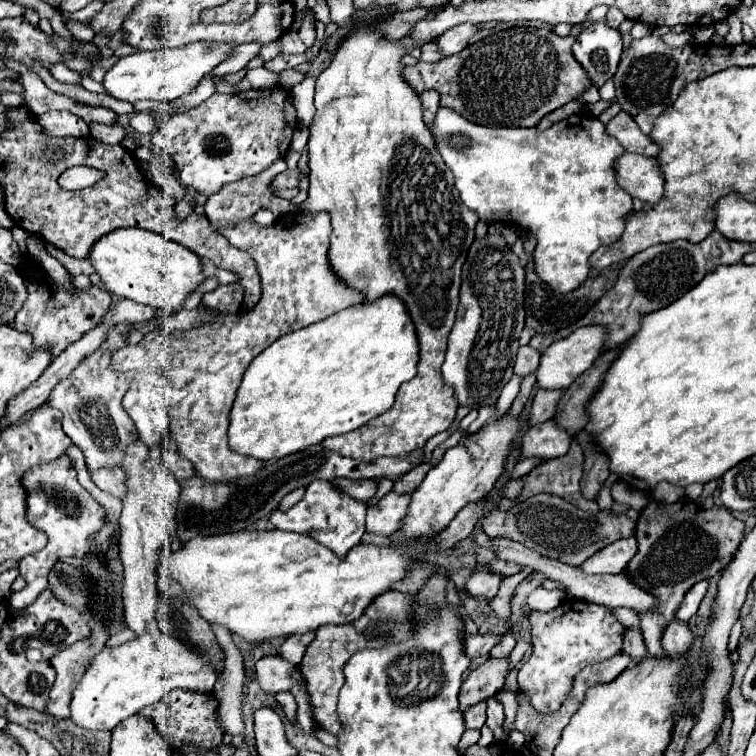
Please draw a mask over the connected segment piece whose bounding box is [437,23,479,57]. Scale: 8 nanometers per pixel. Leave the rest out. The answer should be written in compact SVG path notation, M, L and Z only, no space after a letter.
M463 23L463 25L457 25L457 27L451 27L449 31L445 31L439 39L437 39L437 45L441 47L443 55L455 55L459 51L463 51L469 43L469 39L479 31L479 25L475 23Z

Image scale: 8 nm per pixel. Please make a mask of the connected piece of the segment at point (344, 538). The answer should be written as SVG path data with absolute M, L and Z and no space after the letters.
M315 481L307 487L305 497L293 505L293 509L289 511L273 511L269 521L283 531L297 531L297 533L305 533L313 539L317 539L319 543L323 543L325 547L329 547L331 551L335 551L337 557L345 557L345 553L355 547L361 541L361 535L365 533L365 513L367 505L363 501L357 501L353 497L349 497L347 493L339 491L337 487L333 487L333 483L329 481Z

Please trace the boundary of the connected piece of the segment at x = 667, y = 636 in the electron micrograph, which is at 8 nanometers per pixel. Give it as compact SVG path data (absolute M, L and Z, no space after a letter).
M671 621L661 635L663 651L669 651L669 655L683 653L685 649L689 649L691 643L693 643L691 629L685 623L679 623L679 621Z

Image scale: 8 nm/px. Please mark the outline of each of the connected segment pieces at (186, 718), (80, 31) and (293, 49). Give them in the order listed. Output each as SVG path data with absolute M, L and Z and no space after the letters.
M171 691L167 697L167 745L177 749L183 743L197 743L201 747L217 747L225 735L225 727L219 717L219 701L211 693L195 691Z
M68 20L65 25L75 39L83 43L92 43L95 34L89 25L75 20Z
M287 31L283 37L281 37L281 53L305 53L307 47L301 43L301 39L297 37L297 31Z

